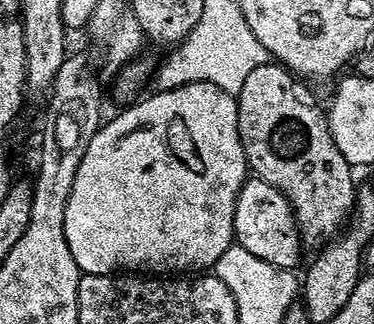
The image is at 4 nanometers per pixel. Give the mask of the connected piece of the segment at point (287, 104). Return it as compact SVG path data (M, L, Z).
M268 62L249 70L249 78L245 78L245 86L237 93L239 117L237 130L247 155L248 169L258 179L277 186L290 202L295 212L295 223L299 225L299 234L304 245L314 250L334 240L344 227L355 207L357 183L351 177L353 165L337 150L333 142L333 134L327 125L326 111L315 101L315 96L306 88L302 79L296 78L288 69L278 62Z

